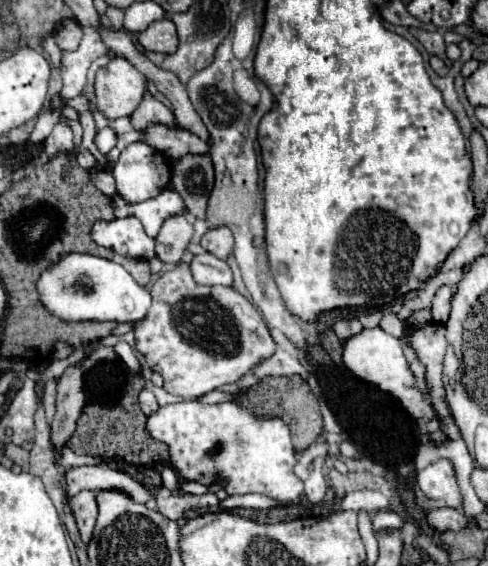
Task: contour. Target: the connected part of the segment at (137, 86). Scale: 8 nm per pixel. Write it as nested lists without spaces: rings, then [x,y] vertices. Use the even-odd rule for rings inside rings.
[[[112,58],[96,74],[94,96],[108,118],[130,116],[146,94],[146,82],[146,76],[126,58]]]

